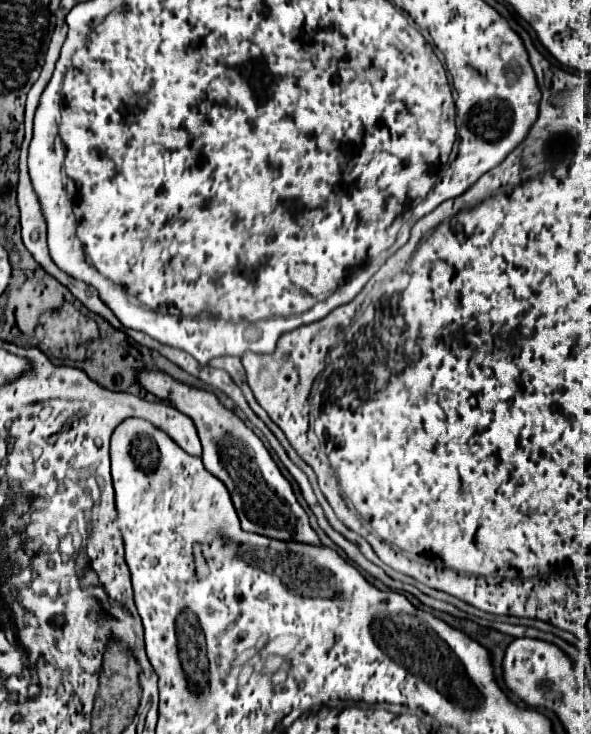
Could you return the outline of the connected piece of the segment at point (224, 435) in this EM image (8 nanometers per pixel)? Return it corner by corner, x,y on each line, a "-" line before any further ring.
141,372
139,382
157,398
171,400
177,410
181,410
195,422
203,444
203,464
215,478
219,478
227,486
243,530
283,542
321,546
317,532
309,524
307,512
297,502
291,484
281,474
263,442
243,424
241,418
223,408
215,394
181,384
163,372

